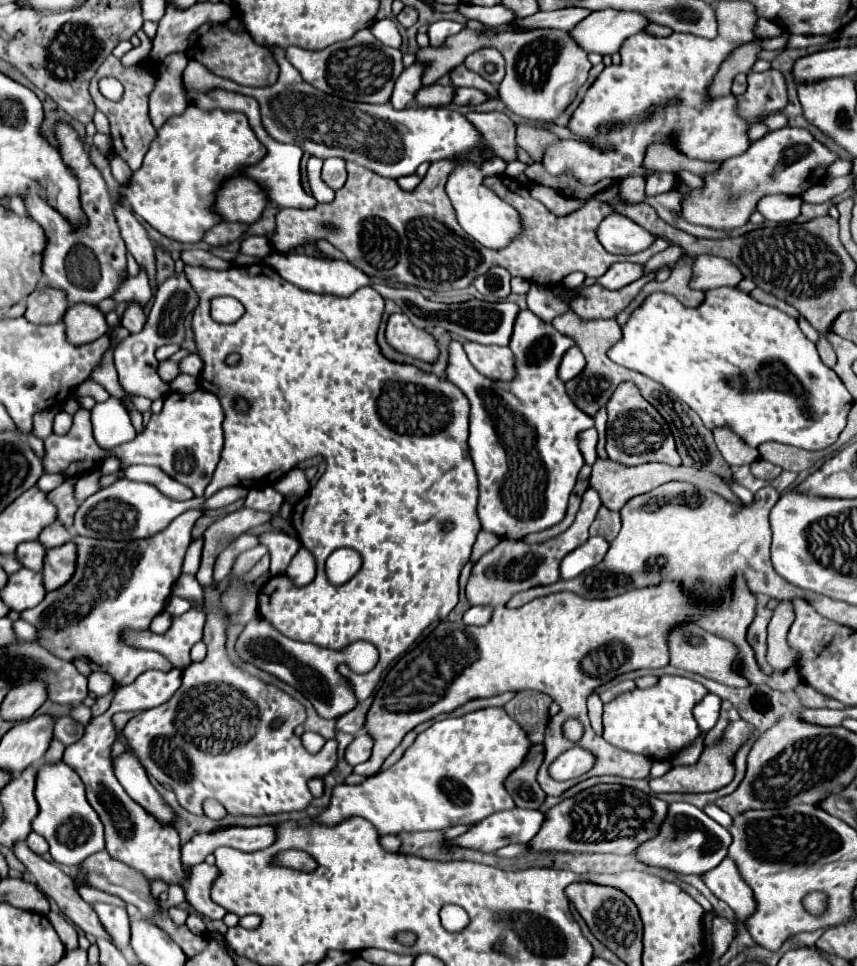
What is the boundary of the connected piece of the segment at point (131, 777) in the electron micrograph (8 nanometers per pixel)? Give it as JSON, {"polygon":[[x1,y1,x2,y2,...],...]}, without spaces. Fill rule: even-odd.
{"polygon":[[126,750,124,754,114,758,114,774,116,774,118,782,124,786,124,790,138,804,142,804,146,810,150,810,158,820,172,824,172,820,174,820,172,810,164,802,160,802,158,792,154,790,154,786,148,780,146,768,130,750]]}

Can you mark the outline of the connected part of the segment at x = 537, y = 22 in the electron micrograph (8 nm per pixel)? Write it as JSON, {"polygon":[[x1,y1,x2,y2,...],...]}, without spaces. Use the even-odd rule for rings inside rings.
{"polygon":[[562,8,554,12,536,12,534,16,518,18,514,28,520,30,534,30,534,28,558,28,558,30,570,30,574,28,580,20,584,20,590,14,586,8]]}

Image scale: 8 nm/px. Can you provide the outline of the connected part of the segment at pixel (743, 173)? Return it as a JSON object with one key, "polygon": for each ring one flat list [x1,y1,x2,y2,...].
{"polygon":[[782,128,768,132,762,140,750,142,748,150,722,162,714,172,702,176,702,188,680,186,682,216,686,222,714,230,736,230,744,226,756,212,758,202,768,194,802,196,810,186,824,178,824,170,836,154,814,140,804,128]]}

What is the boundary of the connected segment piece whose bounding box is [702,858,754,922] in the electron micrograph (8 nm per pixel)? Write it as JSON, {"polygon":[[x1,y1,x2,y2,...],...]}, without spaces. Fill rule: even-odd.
{"polygon":[[730,858,722,860,722,864,706,872,702,880,720,900,724,900,736,912,736,918,740,922,754,912,754,894,750,892,748,884,742,880,736,864]]}

